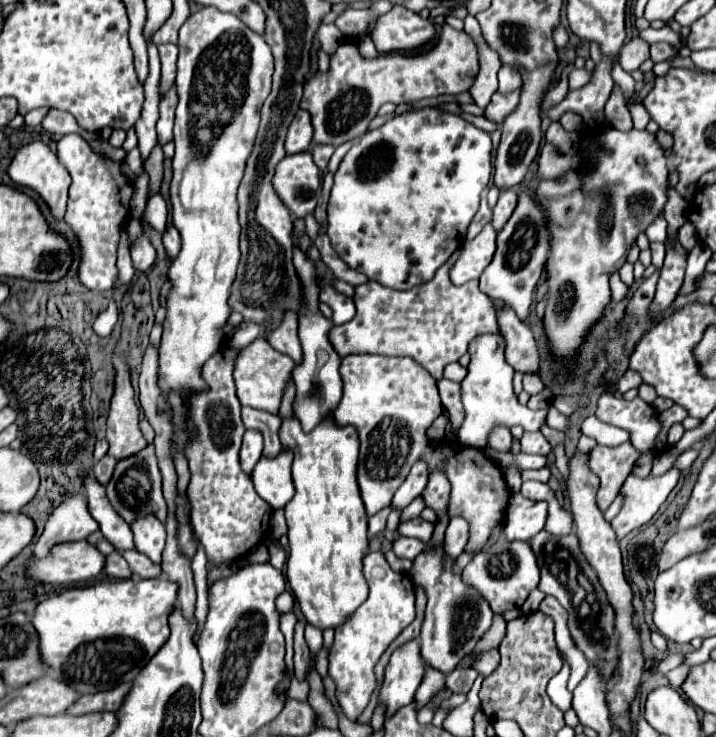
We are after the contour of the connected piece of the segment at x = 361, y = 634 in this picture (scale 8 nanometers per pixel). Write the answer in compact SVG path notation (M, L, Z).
M368 553L364 557L364 577L370 587L368 599L354 611L354 615L336 629L334 645L330 651L330 677L336 683L336 697L350 721L358 721L370 703L376 689L374 667L388 645L414 621L414 585L406 573L390 569L382 553Z

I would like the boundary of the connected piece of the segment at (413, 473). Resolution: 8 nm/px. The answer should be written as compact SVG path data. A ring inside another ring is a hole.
M418 461L418 463L410 469L406 481L404 481L404 483L400 485L400 489L396 491L396 495L394 495L394 499L392 499L392 507L394 507L394 509L404 509L414 497L418 497L418 495L424 491L426 481L428 481L428 463L426 463L426 461Z

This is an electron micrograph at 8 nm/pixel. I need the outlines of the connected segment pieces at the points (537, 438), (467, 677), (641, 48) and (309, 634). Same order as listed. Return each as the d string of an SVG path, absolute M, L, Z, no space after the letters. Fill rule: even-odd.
M524 433L520 439L520 447L522 453L536 453L536 455L548 455L552 451L542 433Z
M454 669L448 677L446 677L446 687L454 693L468 693L472 683L476 681L478 673L474 669Z
M632 39L630 43L626 43L620 49L620 65L626 73L632 73L632 71L640 69L640 65L648 59L650 59L648 43L642 41L642 39Z
M307 624L304 631L305 640L312 654L315 656L323 646L323 633L320 629Z

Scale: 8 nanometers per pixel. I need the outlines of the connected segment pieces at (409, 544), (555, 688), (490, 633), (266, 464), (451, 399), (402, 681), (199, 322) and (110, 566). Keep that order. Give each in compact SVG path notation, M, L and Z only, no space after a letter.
M398 537L394 543L392 543L392 551L402 557L402 559L410 559L414 561L416 555L424 549L422 541L420 539L410 539L410 537Z
M564 663L562 671L548 683L548 695L550 695L552 703L558 709L562 709L562 711L566 711L570 707L570 701L572 701L572 693L566 687L568 685L568 677L570 677L570 665Z
M496 615L492 627L490 627L490 629L486 631L486 635L478 641L478 645L476 645L476 649L470 653L470 657L478 655L478 653L482 653L482 651L488 651L488 649L496 649L496 647L500 645L500 641L502 641L504 633L506 633L506 621L504 621L500 615Z
M282 447L276 457L262 455L252 471L252 481L258 495L268 501L272 509L284 507L294 497L290 465L292 453L284 453Z
M440 379L438 381L438 391L440 391L440 399L442 405L448 409L450 413L450 425L452 431L456 433L464 421L464 407L460 401L460 383L448 381L448 379Z
M414 639L396 649L384 669L382 687L378 693L378 705L384 705L386 721L396 711L414 701L414 693L424 675L424 661L420 659L420 641Z
M200 7L198 11L194 11L180 29L178 45L180 45L178 71L176 71L178 107L176 107L176 125L174 125L176 155L172 161L174 175L170 183L170 201L172 201L174 227L182 235L182 249L178 257L172 261L168 271L168 279L172 281L172 291L168 295L166 323L160 345L160 369L158 369L158 385L164 397L168 395L170 389L176 389L182 397L194 391L204 391L206 383L200 377L200 367L224 341L220 329L224 327L232 311L228 305L228 295L240 261L240 249L238 249L240 225L238 225L236 189L240 185L246 159L254 145L254 137L260 123L260 107L270 93L270 81L274 71L272 51L268 49L264 37L248 29L236 15L222 13L216 7Z
M114 551L114 553L110 553L110 555L106 557L106 567L104 567L104 571L106 571L110 577L114 577L114 579L130 579L130 577L134 575L132 569L128 569L128 563L124 561L124 557L122 557L120 551Z

